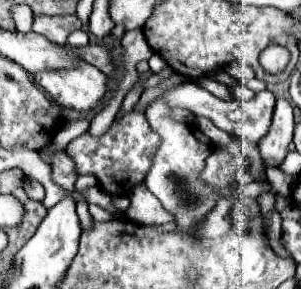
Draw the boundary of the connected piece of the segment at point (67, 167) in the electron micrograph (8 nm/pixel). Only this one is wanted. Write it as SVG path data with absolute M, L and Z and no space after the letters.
M57 152L51 156L51 168L53 168L53 180L61 184L67 192L73 192L73 184L77 176L73 176L73 164L69 158L65 158L65 152Z

